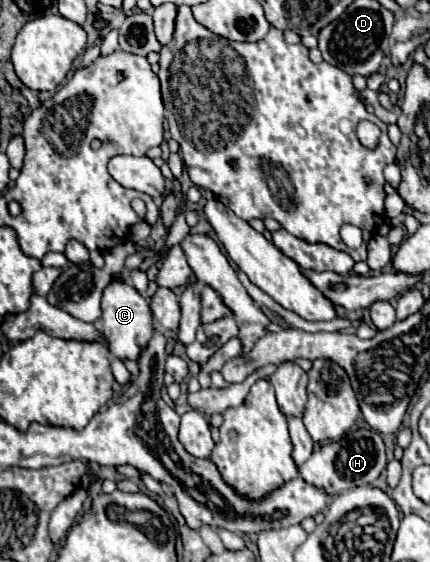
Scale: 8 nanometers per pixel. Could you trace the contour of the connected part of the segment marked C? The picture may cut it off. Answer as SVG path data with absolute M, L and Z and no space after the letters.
M112 279L110 285L104 291L102 297L102 329L100 333L106 337L106 347L108 353L120 361L132 359L138 361L140 353L148 347L154 327L152 327L152 315L150 315L150 305L148 301L128 283Z

